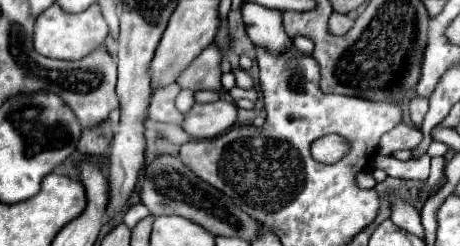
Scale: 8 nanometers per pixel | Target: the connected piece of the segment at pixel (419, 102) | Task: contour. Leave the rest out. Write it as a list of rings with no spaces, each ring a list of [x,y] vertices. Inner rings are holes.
[[[415,95],[411,101],[409,101],[409,111],[411,111],[411,121],[417,129],[421,129],[421,123],[425,119],[425,113],[429,109],[429,101],[427,97],[421,97],[421,95]]]

